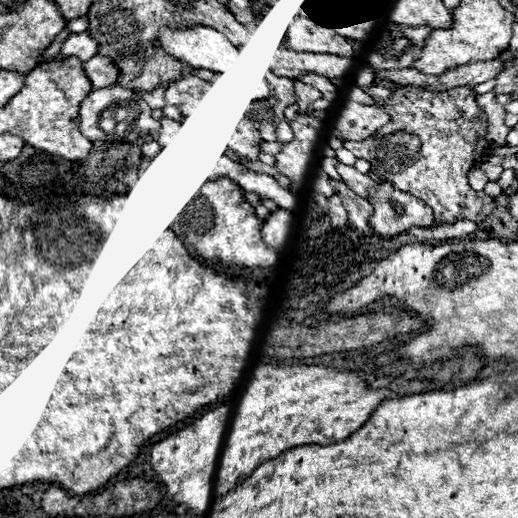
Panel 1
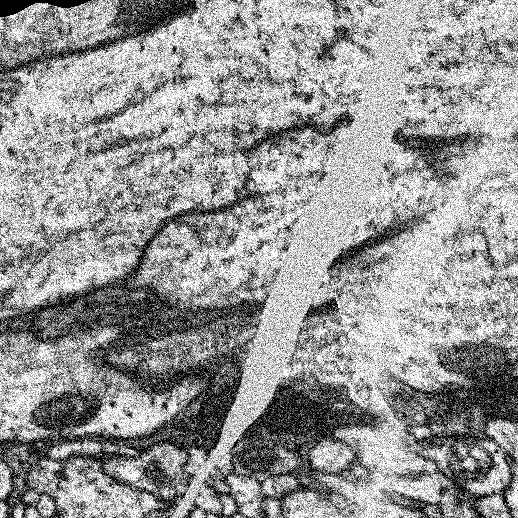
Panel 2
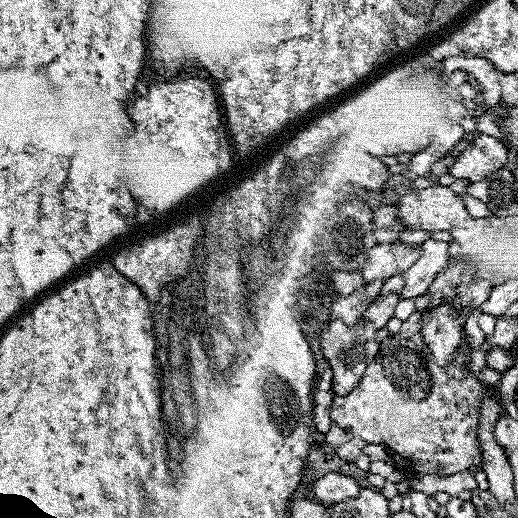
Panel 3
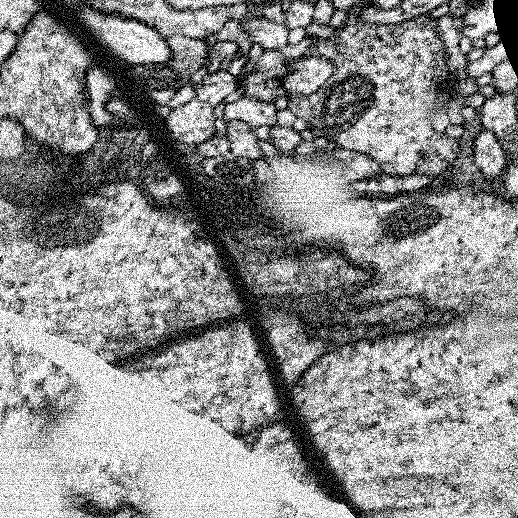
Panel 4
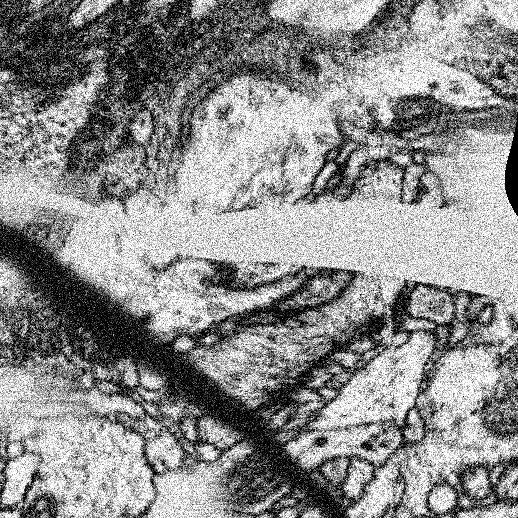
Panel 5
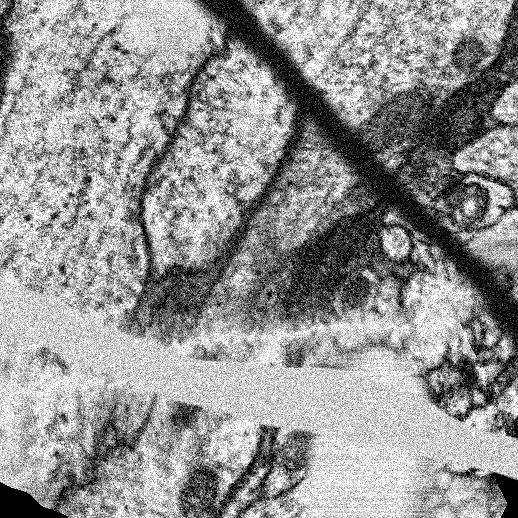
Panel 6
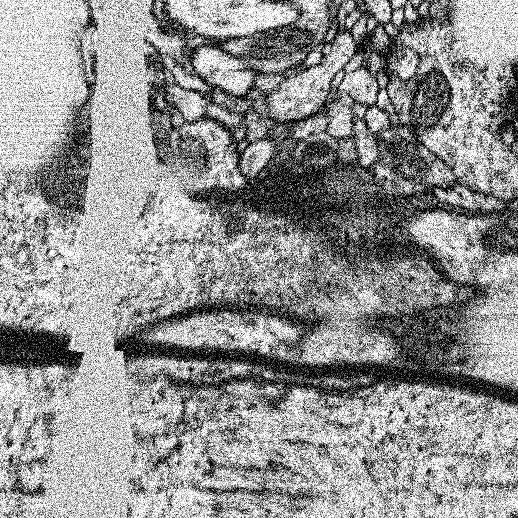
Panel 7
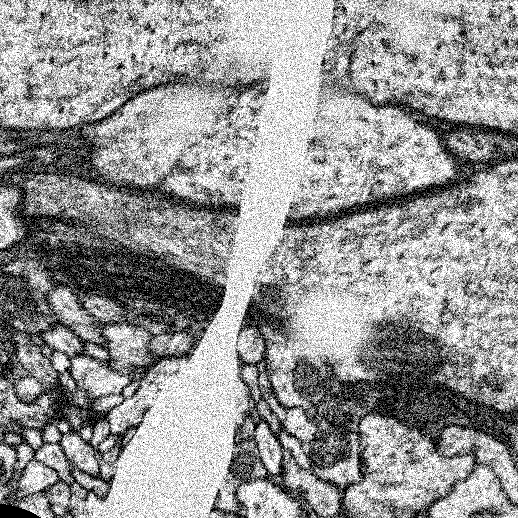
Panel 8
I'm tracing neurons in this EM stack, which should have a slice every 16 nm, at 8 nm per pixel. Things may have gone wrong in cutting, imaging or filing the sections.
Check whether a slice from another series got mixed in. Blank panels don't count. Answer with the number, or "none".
5

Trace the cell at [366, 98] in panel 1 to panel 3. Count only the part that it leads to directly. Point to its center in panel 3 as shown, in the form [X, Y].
[475, 337]

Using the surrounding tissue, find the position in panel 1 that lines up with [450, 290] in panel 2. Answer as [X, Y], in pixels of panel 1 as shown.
[111, 346]

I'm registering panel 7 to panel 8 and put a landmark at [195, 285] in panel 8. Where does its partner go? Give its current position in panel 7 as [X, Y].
[282, 197]

